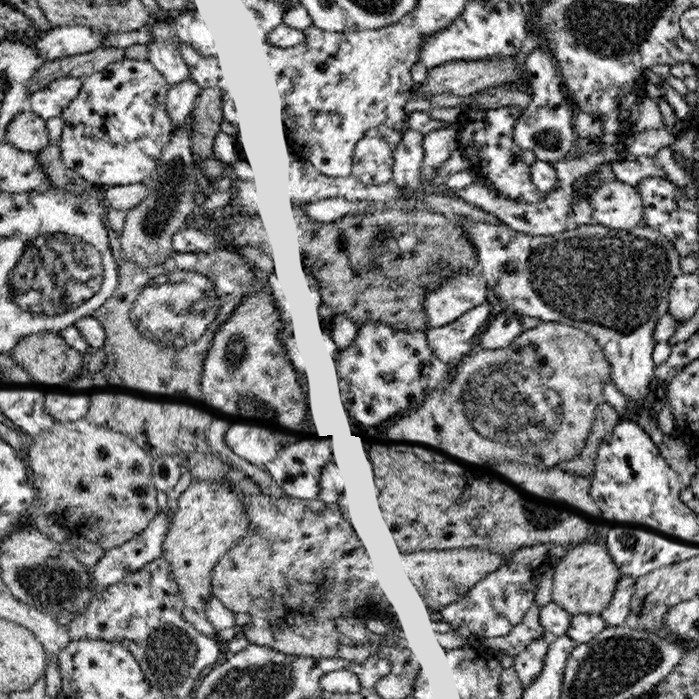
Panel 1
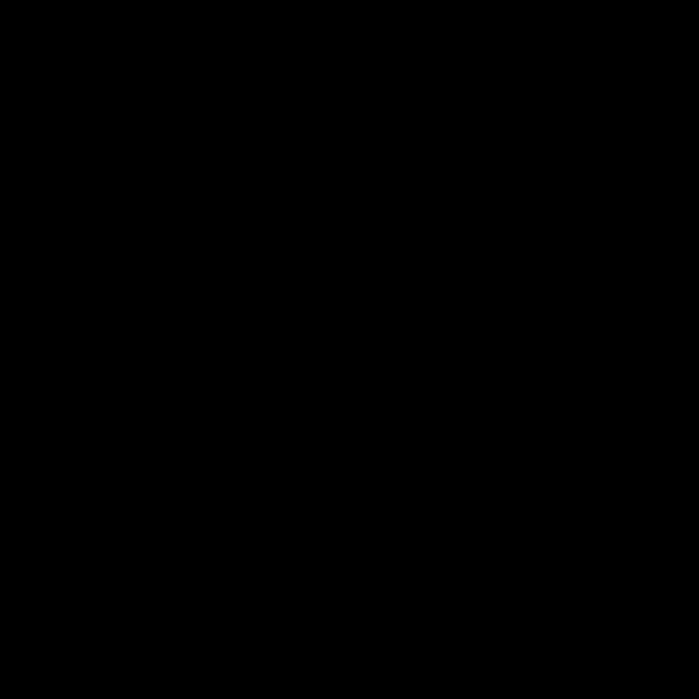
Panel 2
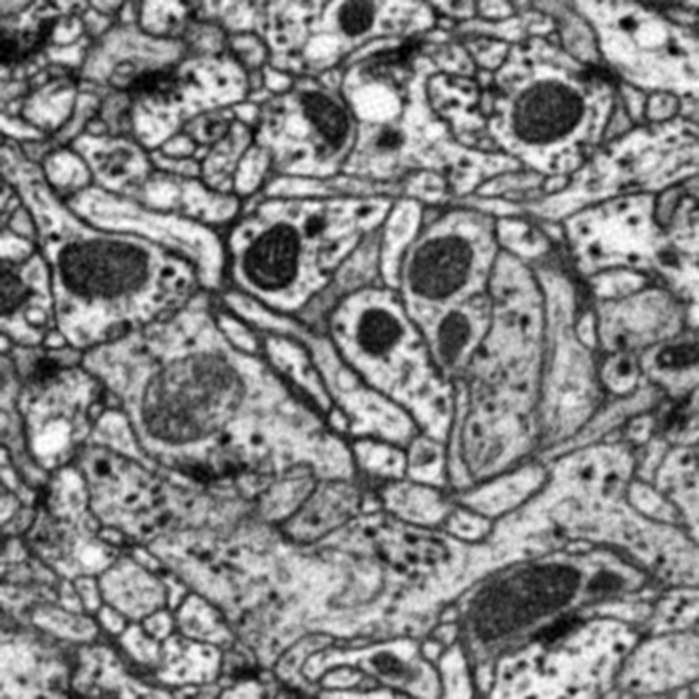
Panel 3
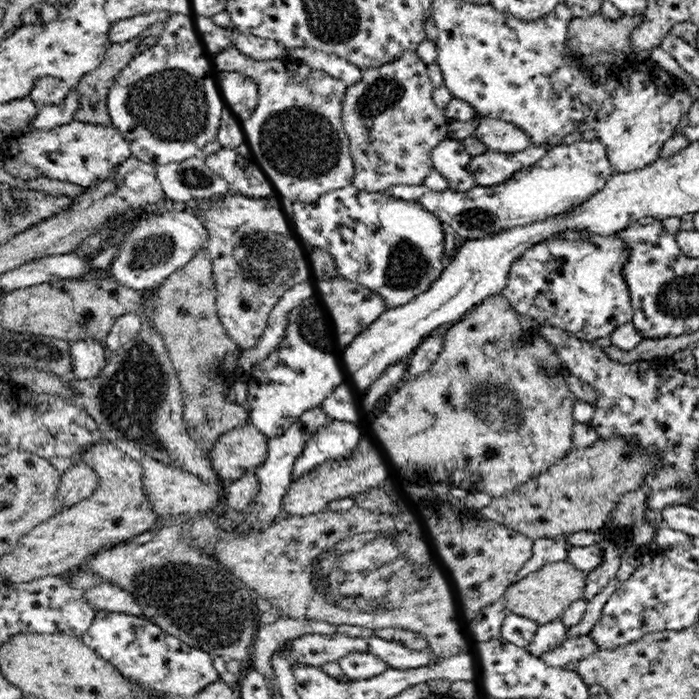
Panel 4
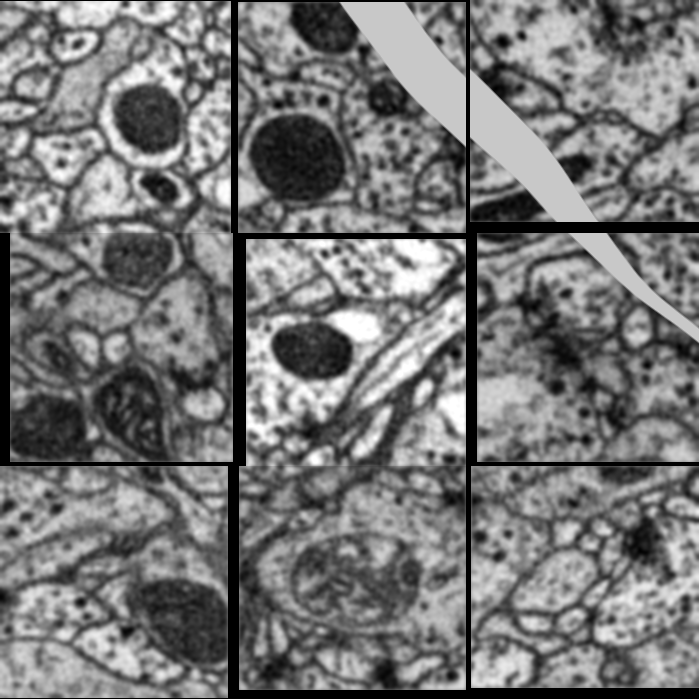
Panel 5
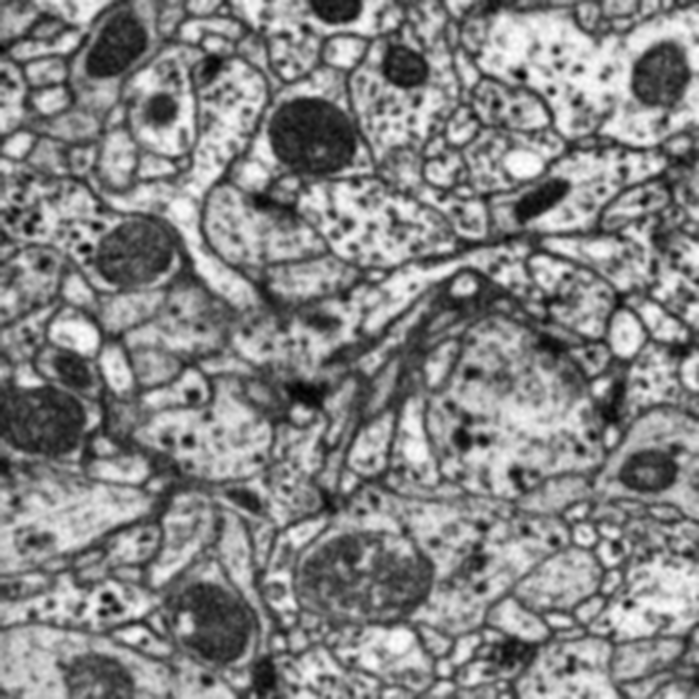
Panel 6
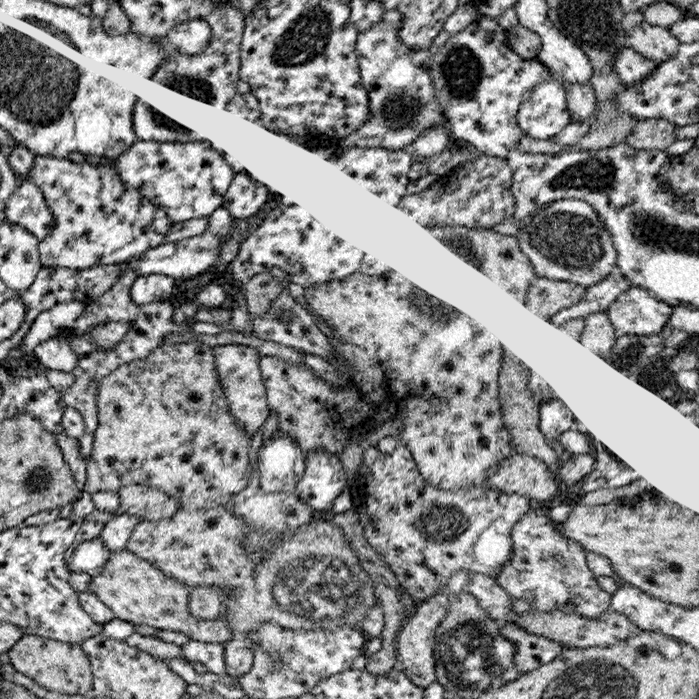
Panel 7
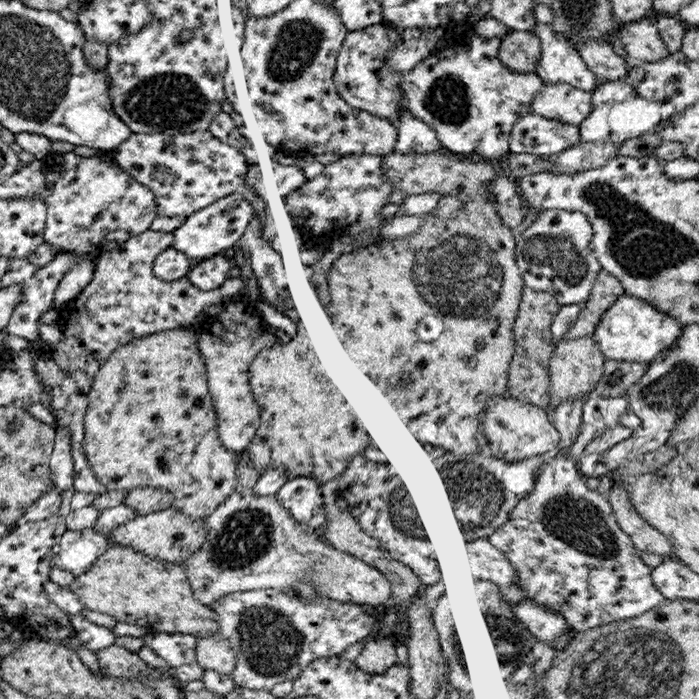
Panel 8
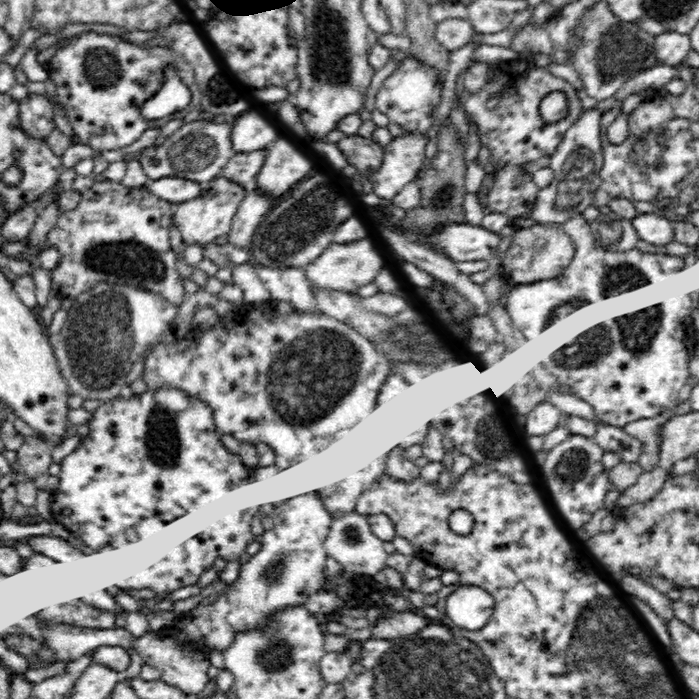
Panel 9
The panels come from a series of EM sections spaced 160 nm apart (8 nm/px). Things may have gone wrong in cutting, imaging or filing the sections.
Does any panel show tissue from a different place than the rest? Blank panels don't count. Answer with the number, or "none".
9

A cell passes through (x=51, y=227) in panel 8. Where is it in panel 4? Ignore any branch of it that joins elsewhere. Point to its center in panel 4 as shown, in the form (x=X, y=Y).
(x=570, y=176)

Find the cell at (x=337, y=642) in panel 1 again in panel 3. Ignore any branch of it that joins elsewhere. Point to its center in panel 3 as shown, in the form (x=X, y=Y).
(x=378, y=578)

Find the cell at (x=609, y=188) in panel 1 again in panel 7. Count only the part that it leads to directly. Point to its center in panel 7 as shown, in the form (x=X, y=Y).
(x=52, y=80)

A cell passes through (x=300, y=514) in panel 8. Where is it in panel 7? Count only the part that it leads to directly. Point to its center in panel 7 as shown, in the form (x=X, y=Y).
(x=324, y=477)

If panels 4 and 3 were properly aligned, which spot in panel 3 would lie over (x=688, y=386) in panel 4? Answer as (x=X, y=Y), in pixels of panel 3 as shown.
(x=2, y=383)

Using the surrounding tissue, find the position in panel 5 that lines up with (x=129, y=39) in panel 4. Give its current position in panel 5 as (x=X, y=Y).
(x=107, y=50)

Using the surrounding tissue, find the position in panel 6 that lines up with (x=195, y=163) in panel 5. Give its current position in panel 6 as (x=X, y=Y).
(x=210, y=151)

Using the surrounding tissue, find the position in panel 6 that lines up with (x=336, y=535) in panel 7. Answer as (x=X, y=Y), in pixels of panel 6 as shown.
(x=355, y=523)

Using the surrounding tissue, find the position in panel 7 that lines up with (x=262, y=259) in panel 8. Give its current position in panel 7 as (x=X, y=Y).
(x=254, y=277)

